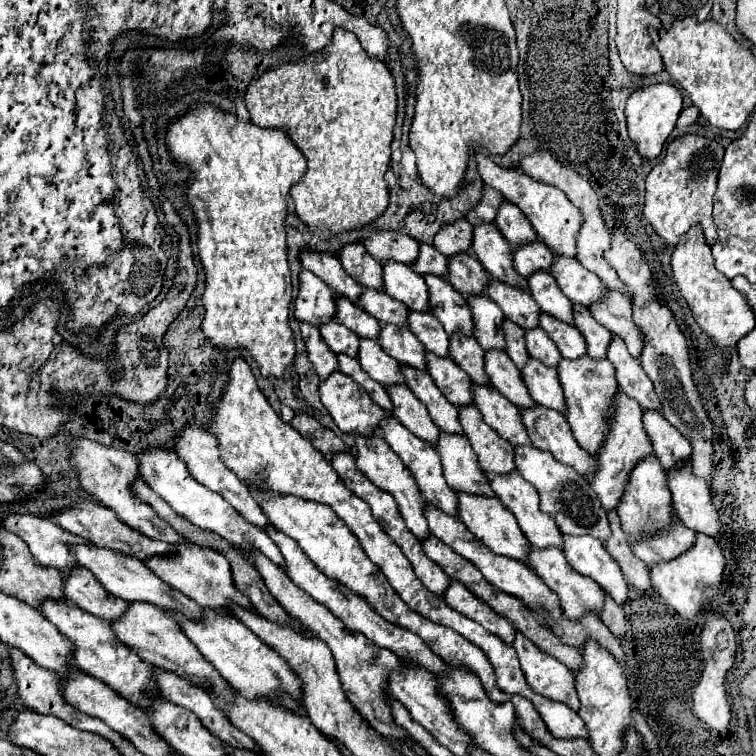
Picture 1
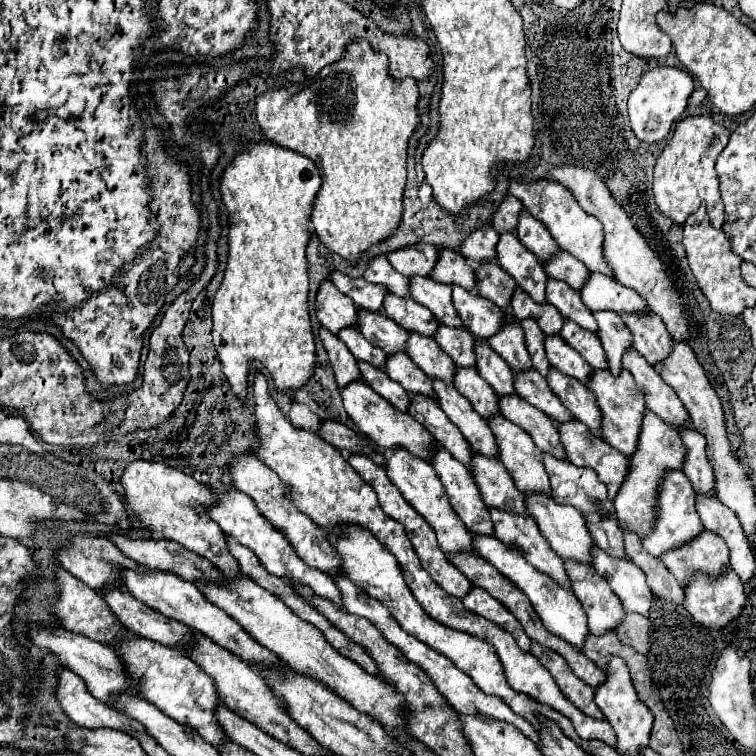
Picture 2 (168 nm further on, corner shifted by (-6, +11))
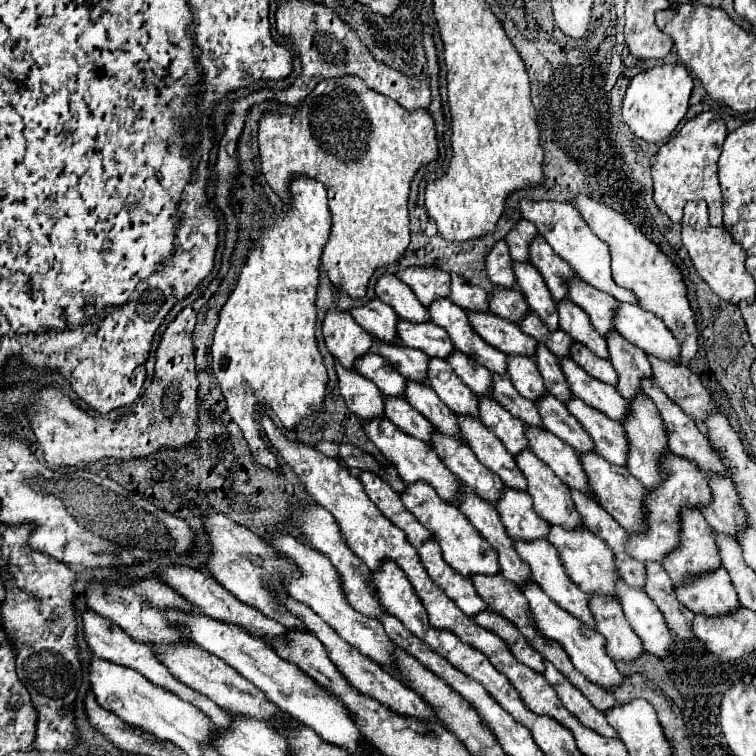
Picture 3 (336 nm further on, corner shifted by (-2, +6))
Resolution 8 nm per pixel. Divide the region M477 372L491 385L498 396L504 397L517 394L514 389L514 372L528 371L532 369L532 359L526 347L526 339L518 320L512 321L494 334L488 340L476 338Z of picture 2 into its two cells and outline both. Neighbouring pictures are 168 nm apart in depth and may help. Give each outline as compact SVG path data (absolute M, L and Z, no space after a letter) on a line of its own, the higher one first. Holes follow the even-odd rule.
M518 320L507 324L506 328L492 335L486 342L508 363L511 370L521 372L532 369L532 359L527 351L524 331Z
M476 338L477 372L491 385L498 396L517 394L514 389L514 370L481 338Z

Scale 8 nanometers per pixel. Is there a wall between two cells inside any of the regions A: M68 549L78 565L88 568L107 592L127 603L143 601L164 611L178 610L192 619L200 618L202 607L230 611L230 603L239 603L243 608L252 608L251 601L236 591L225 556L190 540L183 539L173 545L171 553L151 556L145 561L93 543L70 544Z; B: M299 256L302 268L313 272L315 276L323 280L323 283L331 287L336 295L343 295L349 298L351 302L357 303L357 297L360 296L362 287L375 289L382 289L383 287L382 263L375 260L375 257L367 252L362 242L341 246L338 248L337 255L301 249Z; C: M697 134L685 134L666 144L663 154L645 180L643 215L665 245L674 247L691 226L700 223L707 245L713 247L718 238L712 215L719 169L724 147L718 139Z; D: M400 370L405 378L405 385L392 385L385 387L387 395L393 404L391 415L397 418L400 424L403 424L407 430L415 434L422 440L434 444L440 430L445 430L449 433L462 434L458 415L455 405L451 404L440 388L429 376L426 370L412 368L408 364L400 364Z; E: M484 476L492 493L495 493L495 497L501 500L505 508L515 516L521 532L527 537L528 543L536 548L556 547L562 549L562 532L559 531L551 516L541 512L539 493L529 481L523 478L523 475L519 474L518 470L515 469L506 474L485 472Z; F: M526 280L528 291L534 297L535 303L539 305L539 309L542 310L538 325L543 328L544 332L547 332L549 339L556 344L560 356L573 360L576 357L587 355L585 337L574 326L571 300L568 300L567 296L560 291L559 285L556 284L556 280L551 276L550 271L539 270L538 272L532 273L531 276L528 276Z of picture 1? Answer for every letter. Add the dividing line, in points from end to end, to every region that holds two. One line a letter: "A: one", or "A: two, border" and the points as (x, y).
A: two, border (142, 563), (152, 569), (172, 587), (178, 589), (202, 606)
B: two, border (336, 255), (335, 257), (342, 267), (362, 286)
C: one
D: two, border (406, 384), (406, 387), (424, 405), (430, 418), (440, 429)
E: one
F: two, border (542, 312), (545, 311), (554, 317), (573, 324)

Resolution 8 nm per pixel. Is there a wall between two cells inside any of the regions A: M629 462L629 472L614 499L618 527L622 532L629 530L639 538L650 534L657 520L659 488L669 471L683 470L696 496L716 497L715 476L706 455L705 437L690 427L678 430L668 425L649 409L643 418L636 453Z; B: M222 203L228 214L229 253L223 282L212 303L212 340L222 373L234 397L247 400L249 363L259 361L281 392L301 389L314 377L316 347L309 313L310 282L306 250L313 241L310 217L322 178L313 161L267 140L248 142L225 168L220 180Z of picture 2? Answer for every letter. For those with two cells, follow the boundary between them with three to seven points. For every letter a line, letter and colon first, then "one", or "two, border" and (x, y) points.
A: two, border (679, 430), (680, 439), (686, 450), (682, 469)
B: one

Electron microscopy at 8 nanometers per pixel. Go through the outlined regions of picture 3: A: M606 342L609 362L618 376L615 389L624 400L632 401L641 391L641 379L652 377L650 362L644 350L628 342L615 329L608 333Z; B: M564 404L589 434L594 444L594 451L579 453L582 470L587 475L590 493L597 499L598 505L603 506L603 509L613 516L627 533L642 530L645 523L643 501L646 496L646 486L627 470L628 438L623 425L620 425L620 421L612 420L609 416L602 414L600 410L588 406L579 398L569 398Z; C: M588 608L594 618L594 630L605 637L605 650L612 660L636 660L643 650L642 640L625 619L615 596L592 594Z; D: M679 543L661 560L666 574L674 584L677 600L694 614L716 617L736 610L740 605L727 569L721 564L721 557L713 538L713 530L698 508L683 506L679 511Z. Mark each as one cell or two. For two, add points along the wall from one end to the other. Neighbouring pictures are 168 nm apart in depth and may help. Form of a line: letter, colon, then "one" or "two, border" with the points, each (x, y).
A: one
B: two, border (594, 451), (613, 463), (625, 466)
C: one
D: two, border (721, 565), (708, 572), (692, 574), (674, 585)

